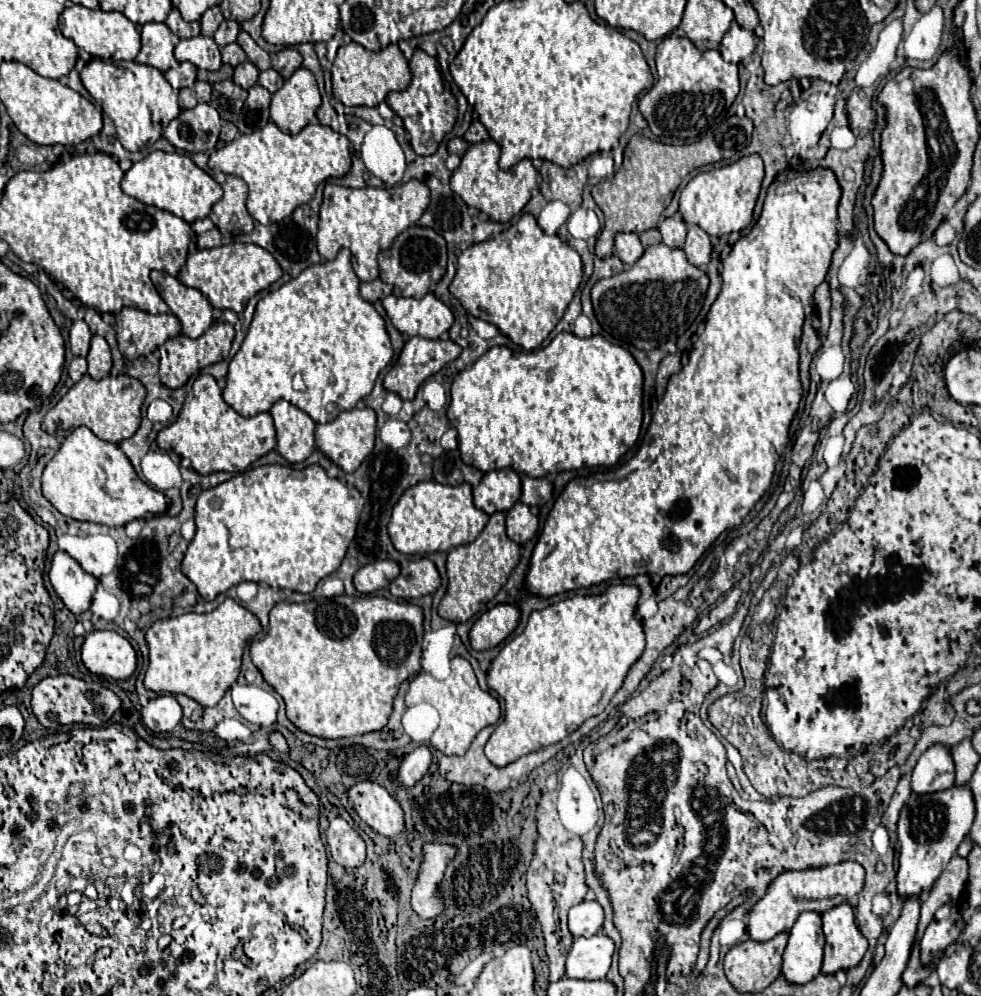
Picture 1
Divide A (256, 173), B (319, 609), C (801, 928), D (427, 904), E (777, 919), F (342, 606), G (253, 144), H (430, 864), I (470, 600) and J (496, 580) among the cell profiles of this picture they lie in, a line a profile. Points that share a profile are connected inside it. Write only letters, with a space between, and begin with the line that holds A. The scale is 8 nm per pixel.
A G
B F
C
D H
E
I J

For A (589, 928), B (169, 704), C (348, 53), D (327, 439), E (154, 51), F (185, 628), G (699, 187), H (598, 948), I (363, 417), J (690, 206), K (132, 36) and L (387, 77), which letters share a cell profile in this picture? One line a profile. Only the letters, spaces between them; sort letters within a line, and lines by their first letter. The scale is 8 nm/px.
A
B
C L
D I
E
F
G J
H
K

